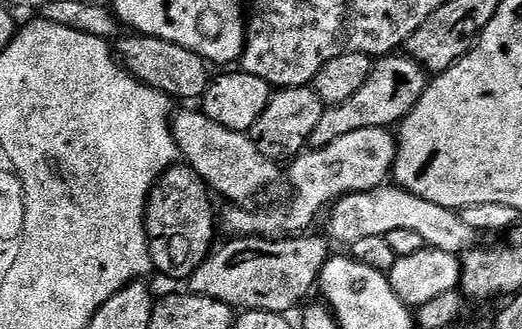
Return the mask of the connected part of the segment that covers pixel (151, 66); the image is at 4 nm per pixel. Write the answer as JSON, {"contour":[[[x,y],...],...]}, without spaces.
{"contour":[[[139,34],[126,36],[119,41],[121,44],[120,48],[118,44],[118,56],[123,67],[127,68],[129,74],[136,80],[142,81],[143,84],[154,90],[165,92],[177,101],[199,101],[208,92],[208,88],[214,79],[214,72],[208,61],[202,59],[198,54],[194,54],[174,42],[166,42],[162,38]]]}

